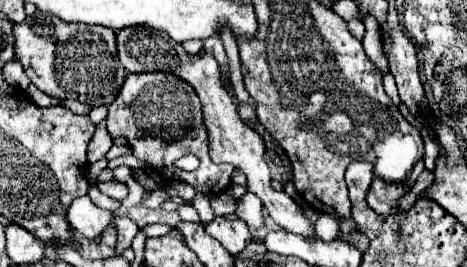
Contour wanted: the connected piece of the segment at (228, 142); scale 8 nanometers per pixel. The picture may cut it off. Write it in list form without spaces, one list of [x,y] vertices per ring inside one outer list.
[[[126,26],[126,30],[118,30],[116,46],[118,46],[118,58],[128,72],[170,72],[192,84],[204,106],[204,124],[208,128],[212,162],[216,164],[228,162],[238,170],[242,170],[248,178],[248,190],[254,192],[258,198],[262,198],[264,208],[284,230],[292,234],[302,234],[306,238],[312,238],[316,234],[314,224],[304,216],[304,210],[298,206],[298,202],[284,192],[276,192],[270,186],[272,178],[264,156],[266,150],[264,140],[260,138],[258,132],[254,132],[240,120],[230,94],[220,84],[220,68],[212,54],[204,52],[192,56],[184,50],[180,42],[170,40],[170,36],[162,34],[162,30],[150,30],[150,26]]]

